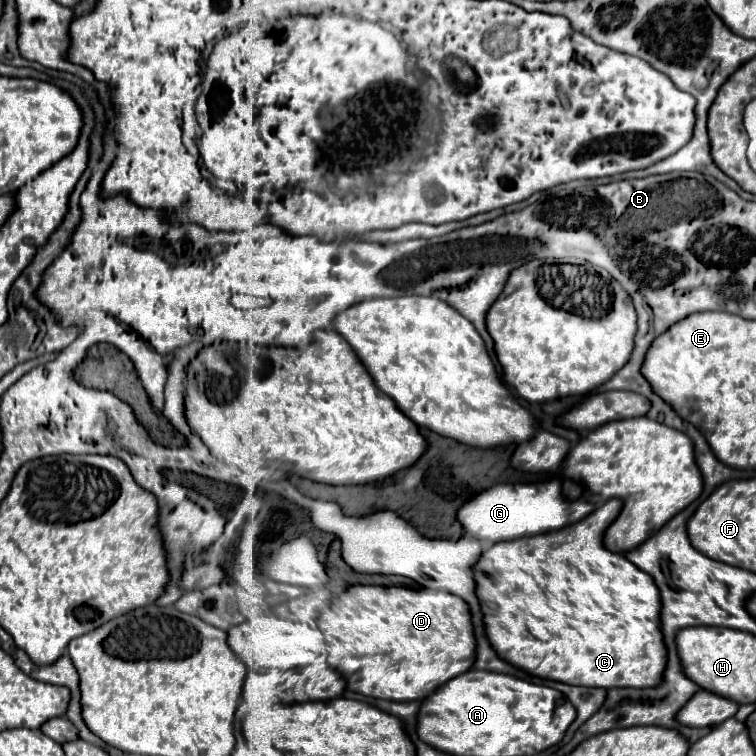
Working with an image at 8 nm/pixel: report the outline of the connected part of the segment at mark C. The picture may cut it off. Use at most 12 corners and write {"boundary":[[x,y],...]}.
{"boundary":[[584,521],[474,565],[510,665],[656,687],[660,591]]}

